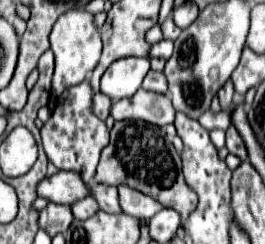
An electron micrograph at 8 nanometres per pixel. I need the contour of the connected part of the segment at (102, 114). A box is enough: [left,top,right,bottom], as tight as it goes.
[93,93,111,119]

